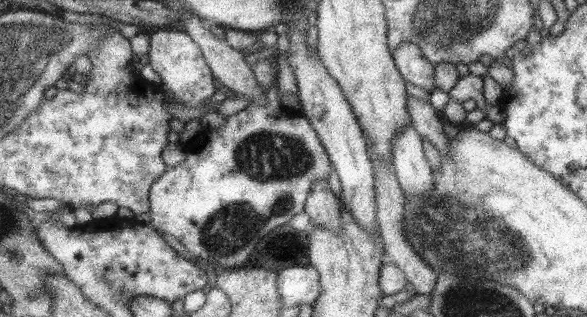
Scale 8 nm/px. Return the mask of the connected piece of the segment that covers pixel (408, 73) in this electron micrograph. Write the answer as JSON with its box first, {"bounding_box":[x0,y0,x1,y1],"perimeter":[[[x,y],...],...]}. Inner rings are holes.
{"bounding_box":[392,40,435,93],"perimeter":[[[401,40],[399,47],[392,50],[392,57],[395,68],[405,82],[429,93],[435,89],[434,65],[423,57],[417,45]]]}

